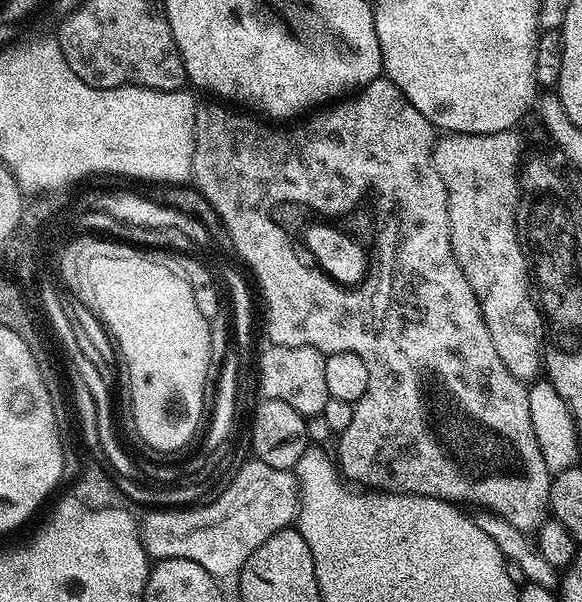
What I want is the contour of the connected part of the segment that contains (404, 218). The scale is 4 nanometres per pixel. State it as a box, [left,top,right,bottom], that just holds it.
[190,79,552,531]

